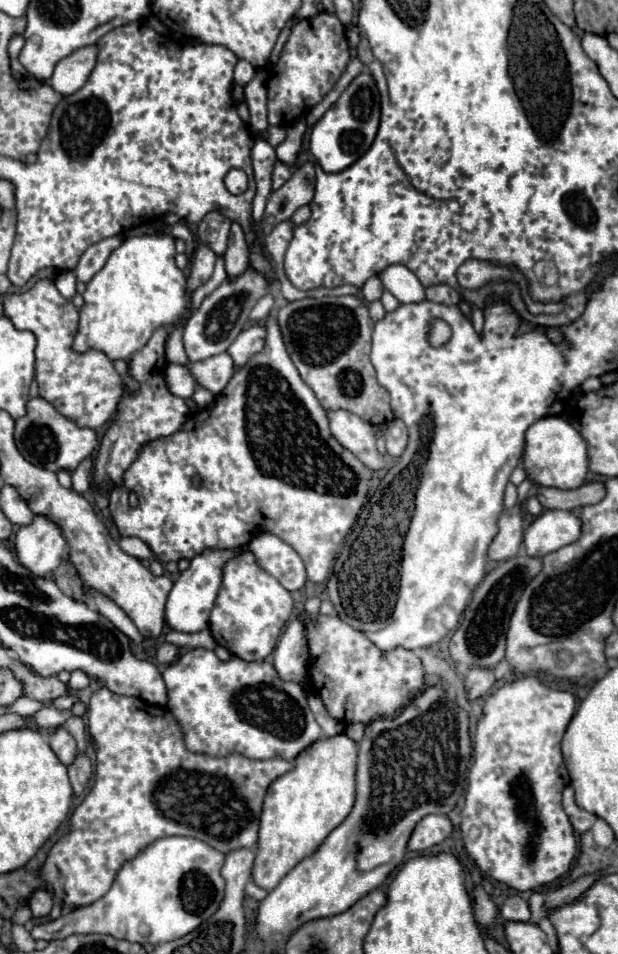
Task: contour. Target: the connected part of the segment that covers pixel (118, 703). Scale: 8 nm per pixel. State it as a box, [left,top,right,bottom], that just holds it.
[42,686,294,908]

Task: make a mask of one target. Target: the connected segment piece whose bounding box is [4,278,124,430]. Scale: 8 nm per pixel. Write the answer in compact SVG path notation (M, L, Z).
M38 280L28 292L8 294L4 298L4 316L18 330L28 330L36 336L36 382L40 398L48 400L62 416L76 422L80 428L100 428L116 412L124 382L114 370L110 358L100 350L74 352L72 342L78 332L78 310L70 300L60 296L52 280Z

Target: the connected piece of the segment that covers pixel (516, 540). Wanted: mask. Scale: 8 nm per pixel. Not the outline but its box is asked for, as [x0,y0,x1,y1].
[488,502,522,562]

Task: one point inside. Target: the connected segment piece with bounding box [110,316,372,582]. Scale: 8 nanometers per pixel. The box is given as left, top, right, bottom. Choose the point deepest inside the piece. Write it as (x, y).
(269, 461)

